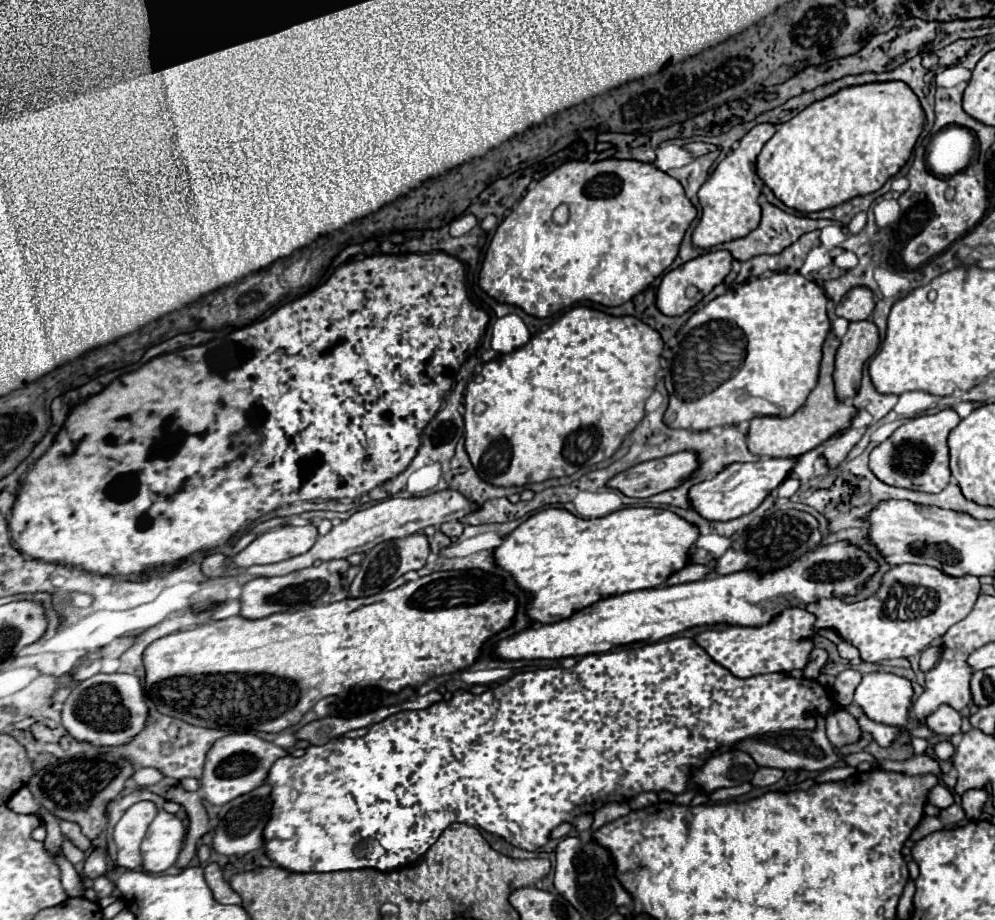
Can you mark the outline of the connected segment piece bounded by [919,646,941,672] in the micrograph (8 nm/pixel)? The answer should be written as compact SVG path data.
M931 646L931 648L927 648L923 654L921 654L921 670L923 672L927 672L929 668L933 668L933 664L937 662L937 652L941 652L941 648L939 646Z

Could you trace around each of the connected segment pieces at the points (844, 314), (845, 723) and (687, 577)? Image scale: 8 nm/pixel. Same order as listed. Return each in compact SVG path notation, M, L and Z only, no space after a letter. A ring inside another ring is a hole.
M853 288L851 292L847 292L845 300L837 304L835 314L849 322L859 322L867 320L873 314L873 308L875 308L873 292L869 288Z
M837 710L825 718L827 722L827 738L835 748L843 748L847 744L855 744L861 740L861 728L857 720L847 710Z
M689 564L683 570L679 570L677 574L673 574L667 584L685 584L685 582L695 582L695 580L703 580L713 572L713 568L703 566L703 564Z

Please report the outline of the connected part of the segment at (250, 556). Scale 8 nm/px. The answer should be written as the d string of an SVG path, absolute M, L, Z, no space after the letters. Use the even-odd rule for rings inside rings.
M313 524L307 526L283 526L277 530L269 530L259 534L243 552L233 558L237 568L249 568L257 564L273 564L301 552L307 552L317 542L317 528Z

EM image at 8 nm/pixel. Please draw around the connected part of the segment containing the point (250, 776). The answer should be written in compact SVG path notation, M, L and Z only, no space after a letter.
M229 734L223 736L213 744L213 748L207 754L205 766L203 766L203 778L201 778L201 788L199 794L217 806L227 804L229 800L235 800L237 796L243 796L251 792L253 788L261 786L267 780L267 772L271 764L285 756L287 752L271 742L261 740L255 734Z

